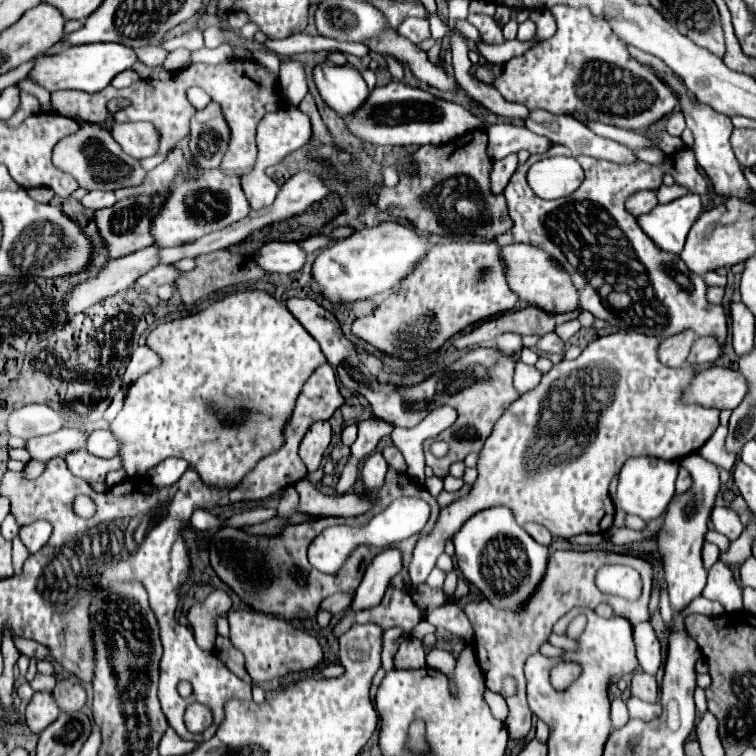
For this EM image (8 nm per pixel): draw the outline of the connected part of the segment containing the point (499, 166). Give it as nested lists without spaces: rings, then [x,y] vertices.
[[[508,155],[500,161],[496,161],[492,165],[492,171],[490,171],[490,187],[492,187],[492,193],[494,195],[500,195],[504,193],[512,173],[516,171],[516,165],[518,165],[518,157],[516,155]]]

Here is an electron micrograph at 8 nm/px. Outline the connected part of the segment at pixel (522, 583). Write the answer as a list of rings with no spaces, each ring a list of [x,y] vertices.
[[[492,507],[476,513],[462,525],[452,541],[456,547],[458,569],[464,579],[478,587],[480,593],[500,611],[520,613],[544,579],[550,547],[528,537],[528,533],[516,525],[510,509]]]

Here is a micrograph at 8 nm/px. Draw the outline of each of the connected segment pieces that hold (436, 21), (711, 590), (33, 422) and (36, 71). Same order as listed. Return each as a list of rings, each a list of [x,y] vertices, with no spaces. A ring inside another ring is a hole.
[[[432,15],[429,19],[431,38],[435,40],[442,39],[449,31],[450,27],[442,23],[437,15]]]
[[[716,561],[708,569],[708,583],[702,595],[710,601],[718,601],[728,613],[742,611],[742,589],[736,585],[730,567],[722,561]]]
[[[26,405],[14,411],[6,421],[8,433],[22,437],[22,439],[32,439],[38,435],[54,433],[62,425],[64,421],[48,405]]]
[[[88,43],[88,45],[72,45],[66,47],[58,55],[42,55],[36,59],[32,71],[26,75],[40,87],[52,91],[60,89],[78,89],[86,93],[98,93],[124,69],[130,69],[138,61],[136,53],[120,43]]]

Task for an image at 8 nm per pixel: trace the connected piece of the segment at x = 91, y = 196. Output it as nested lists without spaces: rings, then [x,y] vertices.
[[[90,191],[82,197],[82,207],[86,209],[104,209],[104,207],[110,207],[116,203],[116,197],[112,191]]]

